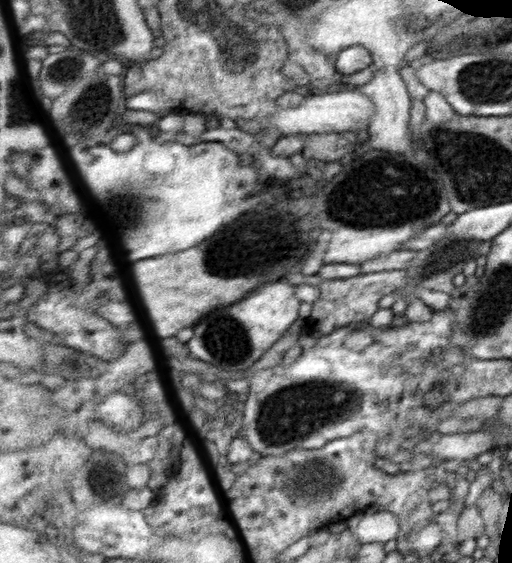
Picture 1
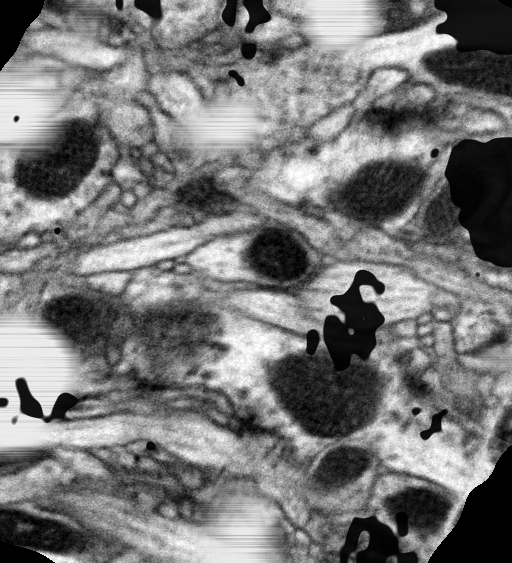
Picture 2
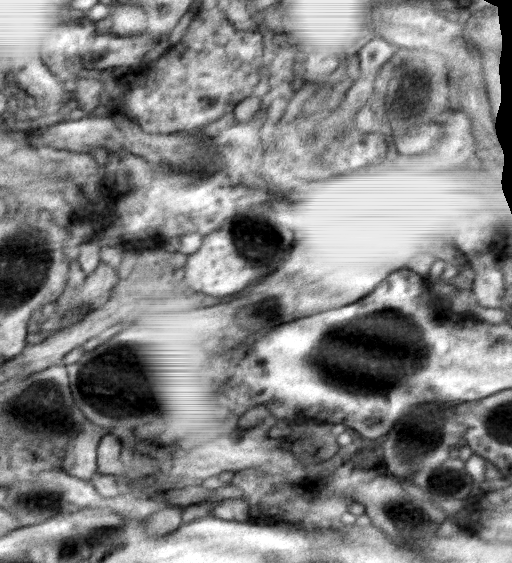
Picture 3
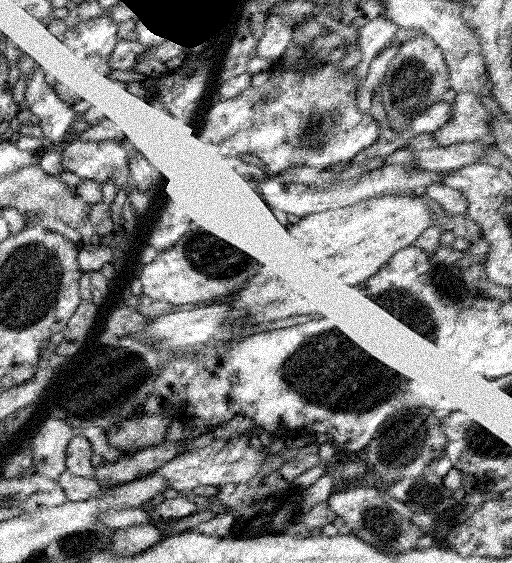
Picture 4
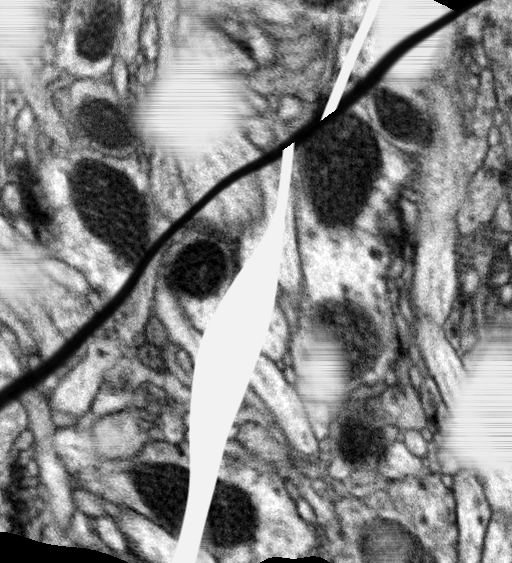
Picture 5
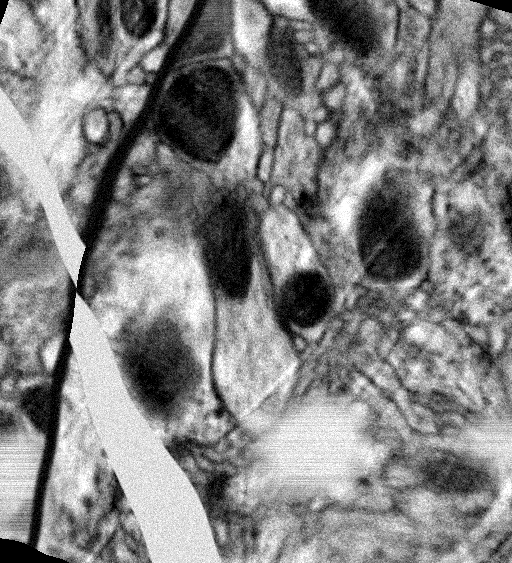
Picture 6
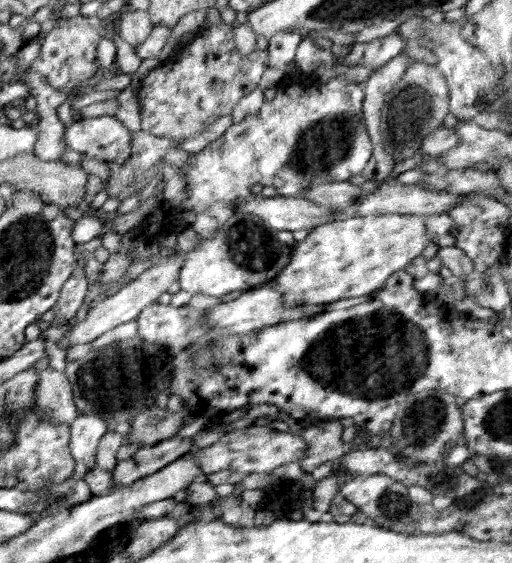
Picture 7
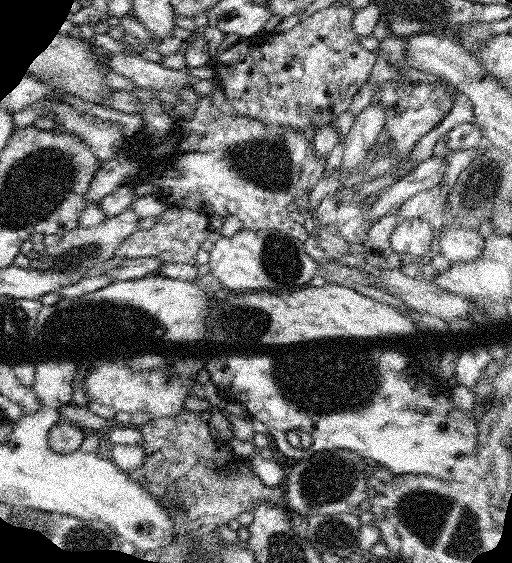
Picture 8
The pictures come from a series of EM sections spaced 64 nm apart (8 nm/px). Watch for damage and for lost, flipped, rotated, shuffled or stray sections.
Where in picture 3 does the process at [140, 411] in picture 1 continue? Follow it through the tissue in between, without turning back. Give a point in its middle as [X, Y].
[423, 138]

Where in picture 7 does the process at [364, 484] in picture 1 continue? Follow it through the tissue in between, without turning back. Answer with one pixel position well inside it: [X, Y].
[203, 81]

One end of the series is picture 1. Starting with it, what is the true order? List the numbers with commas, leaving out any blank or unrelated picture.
1, 6, 8, 3, 4, 7, 2, 5

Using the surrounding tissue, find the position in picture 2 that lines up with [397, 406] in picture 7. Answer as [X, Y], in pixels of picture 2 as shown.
[324, 447]

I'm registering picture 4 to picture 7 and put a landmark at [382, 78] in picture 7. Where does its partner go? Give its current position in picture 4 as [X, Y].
[381, 58]

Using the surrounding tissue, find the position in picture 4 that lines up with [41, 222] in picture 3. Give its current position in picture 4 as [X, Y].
[48, 244]

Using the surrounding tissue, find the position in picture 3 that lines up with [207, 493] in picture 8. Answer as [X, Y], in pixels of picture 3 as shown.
[314, 504]

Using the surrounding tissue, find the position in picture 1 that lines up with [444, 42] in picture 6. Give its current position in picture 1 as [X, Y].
[492, 413]

